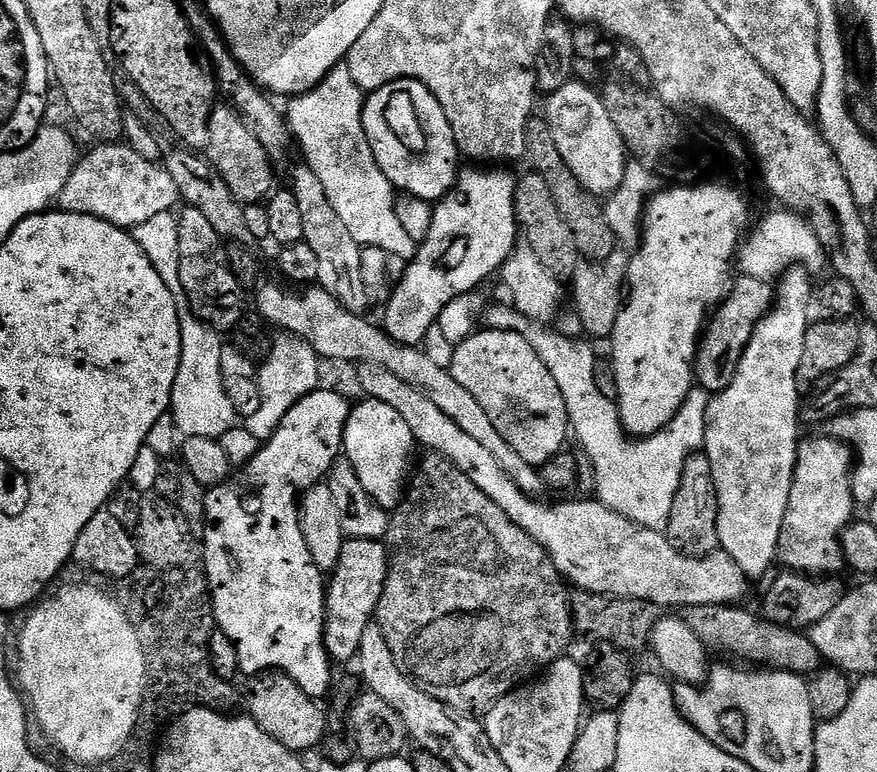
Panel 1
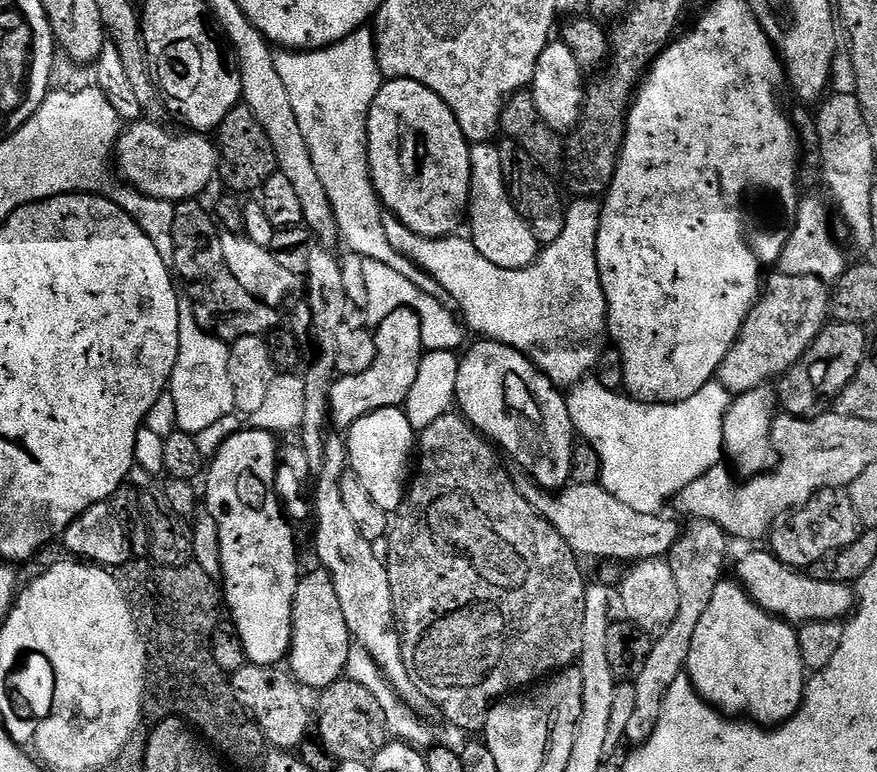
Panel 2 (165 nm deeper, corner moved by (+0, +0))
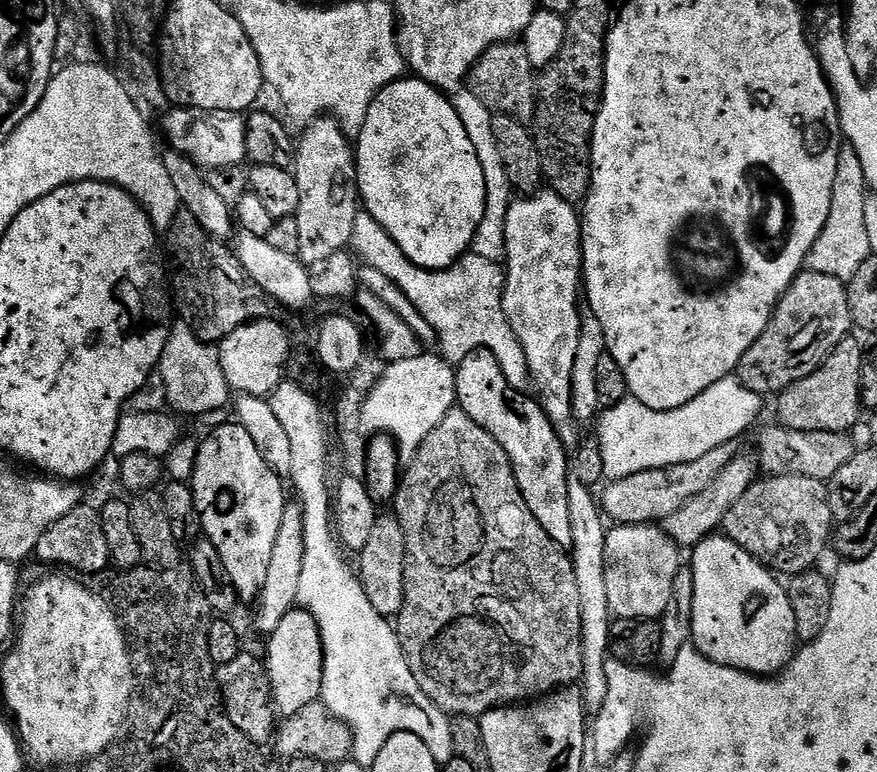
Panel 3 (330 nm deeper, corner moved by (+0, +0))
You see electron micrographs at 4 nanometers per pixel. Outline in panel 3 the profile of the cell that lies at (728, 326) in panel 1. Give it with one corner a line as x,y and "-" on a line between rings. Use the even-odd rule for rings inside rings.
811,270
801,271
799,276
794,277
791,286
785,290
784,296
776,304
774,314
766,330
758,338
758,342
754,342
754,346
750,346
750,350
746,350
746,354
740,359
738,379
752,393
761,396
777,395
794,382
812,373
836,349
838,342
849,339
851,333
849,331
853,331
853,328
845,281
834,278
830,274
818,274

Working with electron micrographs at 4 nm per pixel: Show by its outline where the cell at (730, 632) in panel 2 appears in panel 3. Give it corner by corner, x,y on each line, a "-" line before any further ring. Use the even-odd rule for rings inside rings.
723,534
708,535
691,549
690,555
694,582
691,643
706,659
727,668
751,672
753,676
783,672
798,648
787,587

